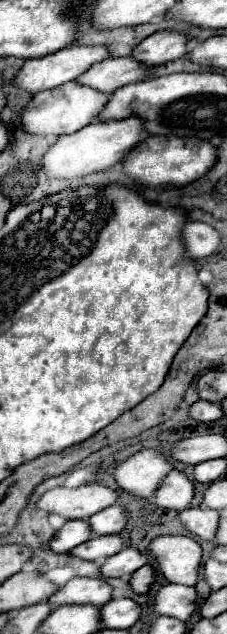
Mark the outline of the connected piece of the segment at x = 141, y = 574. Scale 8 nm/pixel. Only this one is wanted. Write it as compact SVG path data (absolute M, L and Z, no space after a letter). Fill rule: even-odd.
M145 565L133 573L131 587L135 593L147 593L153 581L155 581L155 569L151 565Z

